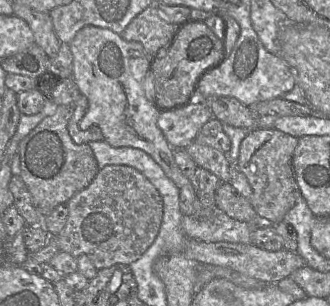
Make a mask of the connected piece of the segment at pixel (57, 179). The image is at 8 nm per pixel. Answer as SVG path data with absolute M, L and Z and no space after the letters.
M73 105L54 107L54 112L44 117L19 142L20 177L32 196L34 207L42 217L89 186L100 170L90 145L76 144L68 133L68 122L73 112Z

